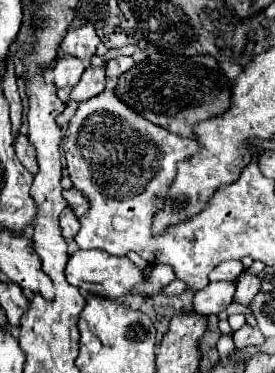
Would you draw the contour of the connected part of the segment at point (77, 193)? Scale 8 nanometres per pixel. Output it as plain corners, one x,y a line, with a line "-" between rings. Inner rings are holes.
71,188
71,190
65,190
63,194
65,194
65,200
69,202
69,206
73,206
77,216
83,216
89,212
89,200
81,194
81,190

